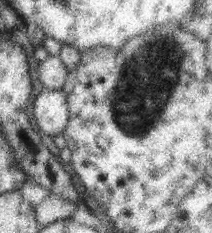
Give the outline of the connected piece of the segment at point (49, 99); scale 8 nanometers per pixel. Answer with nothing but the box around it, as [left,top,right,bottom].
[32,87,69,135]

